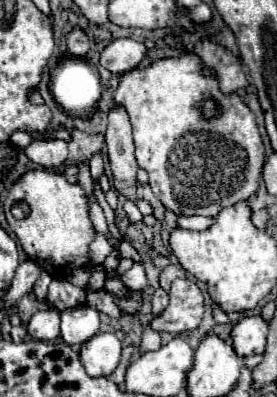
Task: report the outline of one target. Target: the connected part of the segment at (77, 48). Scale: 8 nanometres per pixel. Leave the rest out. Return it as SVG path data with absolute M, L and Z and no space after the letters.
M79 28L71 30L69 36L67 36L67 52L71 56L85 58L87 50L89 50L89 38L87 38L87 34L83 30L79 30Z

